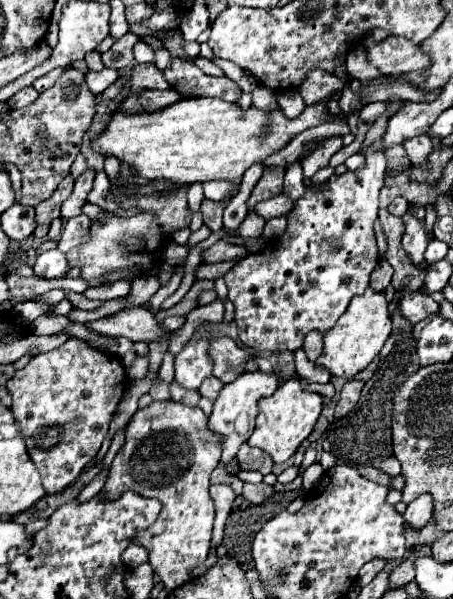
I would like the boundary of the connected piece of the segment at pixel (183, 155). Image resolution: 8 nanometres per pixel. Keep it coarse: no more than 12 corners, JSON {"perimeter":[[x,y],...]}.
{"perimeter":[[312,69],[296,119],[174,89],[128,93],[94,149],[144,179],[234,181],[344,123]]}

